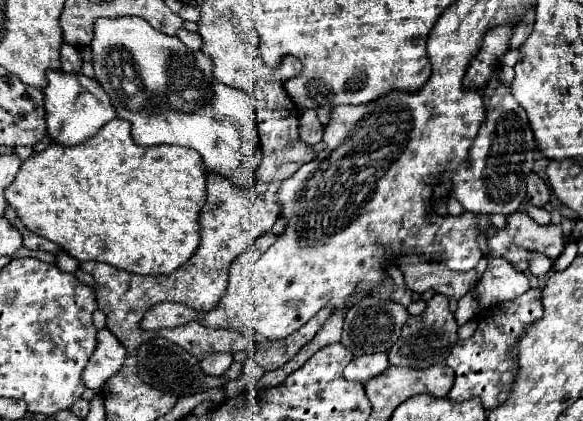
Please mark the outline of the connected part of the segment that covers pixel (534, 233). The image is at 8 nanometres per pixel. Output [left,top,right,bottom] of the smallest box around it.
[489,214,563,272]

